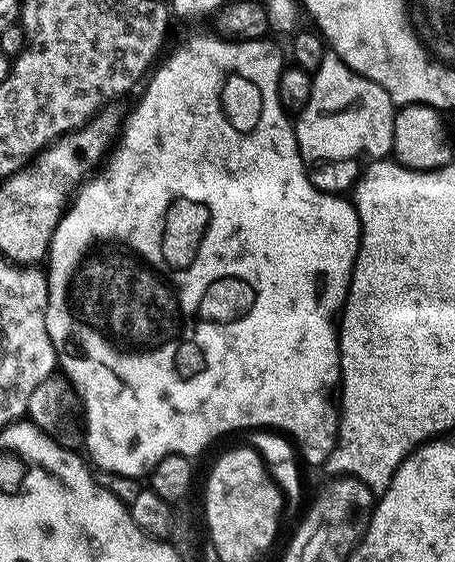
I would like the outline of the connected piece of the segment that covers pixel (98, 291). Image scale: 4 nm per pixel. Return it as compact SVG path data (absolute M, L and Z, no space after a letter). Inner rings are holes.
M220 34L217 35L193 35L190 39L183 40L169 56L166 54L156 64L155 70L148 76L148 82L144 84L144 87L146 87L145 92L141 95L142 99L134 105L133 112L129 115L129 120L126 123L124 120L123 126L120 128L119 138L115 143L118 147L114 146L108 152L107 158L100 164L99 169L102 169L101 172L98 170L96 173L90 174L87 181L82 182L76 188L76 194L72 196L71 202L64 208L61 219L57 222L57 228L53 231L52 237L49 238L49 250L47 252L47 264L49 263L49 267L47 266L47 274L45 276L47 333L51 337L51 345L57 354L58 368L62 372L65 370L65 373L63 373L64 378L68 380L68 386L72 390L73 387L77 390L77 395L81 398L81 407L85 410L83 443L89 446L89 455L97 462L96 466L100 470L114 471L135 480L140 480L142 476L148 476L153 464L163 461L163 457L168 455L197 457L201 449L207 446L212 439L217 439L220 435L227 434L228 431L241 431L248 423L257 423L253 425L261 429L272 429L274 432L284 433L290 440L295 441L296 450L300 454L302 451L305 454L306 461L309 463L323 465L329 460L330 453L337 448L339 411L336 406L329 407L329 390L332 387L334 390L339 383L339 352L337 350L339 327L334 320L338 318L339 305L345 302L347 280L353 276L353 261L359 253L359 245L361 244L361 222L352 206L345 207L344 198L331 197L329 193L321 192L306 180L304 161L299 157L297 139L285 139L285 126L291 121L283 121L284 115L267 115L267 113L271 113L271 111L281 107L279 97L275 97L275 94L273 94L271 99L205 99L205 67L283 67L282 52L279 49L271 49L271 41L268 38L234 39L232 37L222 37ZM245 123L269 123L269 127L279 127L279 129L275 129L275 131L245 131Z

